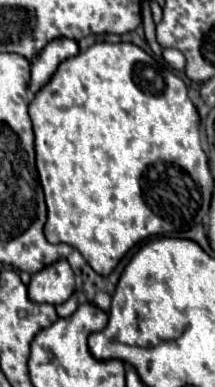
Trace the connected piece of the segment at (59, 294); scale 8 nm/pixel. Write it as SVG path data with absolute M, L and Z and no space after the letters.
M60 259L56 263L52 263L50 267L34 273L32 281L28 285L28 297L32 297L32 301L36 301L36 303L60 305L74 291L76 291L74 273L66 259Z

